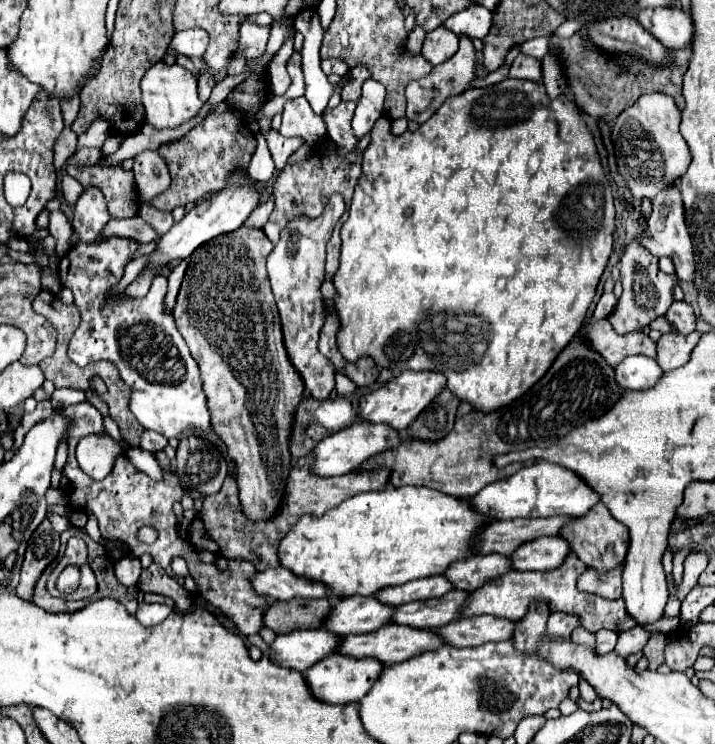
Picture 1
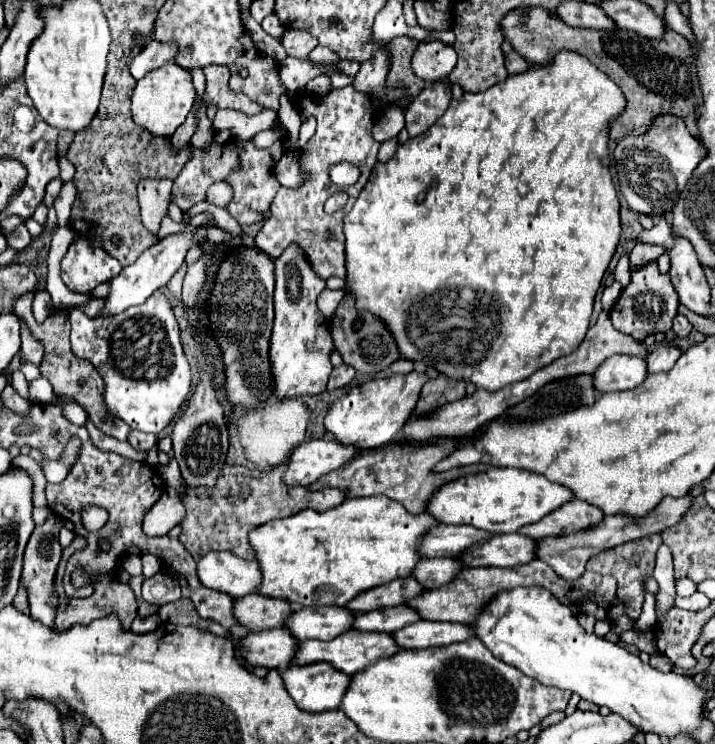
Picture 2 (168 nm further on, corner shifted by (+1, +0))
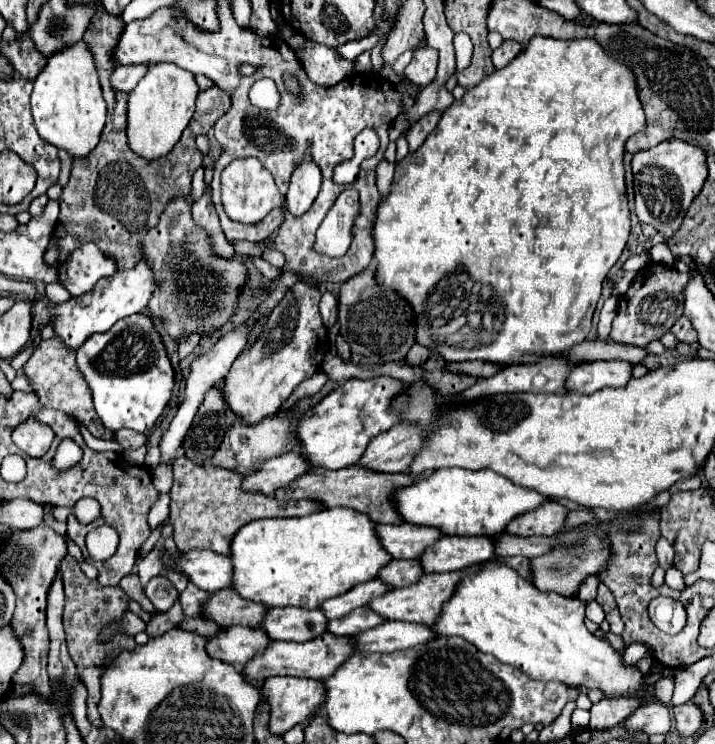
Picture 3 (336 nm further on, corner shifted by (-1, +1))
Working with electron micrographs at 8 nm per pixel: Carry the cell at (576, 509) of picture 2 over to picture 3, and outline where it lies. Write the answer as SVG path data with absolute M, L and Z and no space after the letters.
M547 502L543 508L535 512L527 512L527 516L519 516L507 526L507 532L513 536L553 536L567 522L569 510L559 502Z

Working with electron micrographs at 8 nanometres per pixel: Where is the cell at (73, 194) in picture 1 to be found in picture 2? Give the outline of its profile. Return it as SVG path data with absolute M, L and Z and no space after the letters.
M69 181L69 183L65 183L63 187L61 187L61 193L57 195L57 199L55 199L55 203L53 203L53 207L55 207L55 211L57 211L57 217L59 219L65 219L65 223L58 223L58 224L65 224L65 226L69 225L69 215L71 215L71 205L73 205L73 201L75 201L75 185L73 185L73 181Z

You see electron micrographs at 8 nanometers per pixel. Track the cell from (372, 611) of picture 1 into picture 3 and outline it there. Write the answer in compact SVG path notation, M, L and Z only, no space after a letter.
M269 608L263 630L271 640L307 642L327 632L327 618L323 610L307 608Z

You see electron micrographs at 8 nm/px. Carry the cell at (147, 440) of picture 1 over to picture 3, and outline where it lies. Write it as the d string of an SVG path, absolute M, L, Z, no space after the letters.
M119 430L115 432L115 440L121 444L123 450L137 450L141 446L147 446L147 436L133 432L133 430Z

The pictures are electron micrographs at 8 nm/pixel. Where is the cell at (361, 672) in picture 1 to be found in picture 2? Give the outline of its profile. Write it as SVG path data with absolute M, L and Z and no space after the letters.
M327 663L287 667L281 677L295 705L307 713L337 709L351 681L351 677Z

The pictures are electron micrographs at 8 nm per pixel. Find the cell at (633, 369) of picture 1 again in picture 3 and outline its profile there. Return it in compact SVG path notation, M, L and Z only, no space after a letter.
M595 360L577 366L567 378L565 388L579 394L593 394L605 386L625 386L633 378L633 364L625 360Z

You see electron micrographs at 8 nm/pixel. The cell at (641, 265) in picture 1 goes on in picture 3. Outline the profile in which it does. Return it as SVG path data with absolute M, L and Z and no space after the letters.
M657 264L655 267L650 272L649 281L656 280L656 292L652 292L653 294L649 292L649 296L639 296L641 284L639 284L639 280L633 280L629 290L623 296L619 296L617 318L613 320L613 328L609 334L615 342L645 348L651 340L657 340L665 332L669 332L669 328L675 324L675 320L683 314L683 284L689 280L688 273L681 273L662 264Z

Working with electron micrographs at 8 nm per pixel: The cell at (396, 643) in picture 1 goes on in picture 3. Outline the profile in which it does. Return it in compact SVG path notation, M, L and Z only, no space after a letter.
M325 632L323 636L317 636L307 642L271 642L265 652L259 652L251 664L245 666L243 674L247 678L269 678L269 676L297 676L297 678L315 678L325 680L333 676L339 666L351 658L357 652L353 640L349 636L331 636L331 632Z

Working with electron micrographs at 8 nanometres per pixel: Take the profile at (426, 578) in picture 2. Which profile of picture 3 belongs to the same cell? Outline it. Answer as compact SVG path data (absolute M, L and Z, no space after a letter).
M391 560L391 564L387 564L383 572L379 572L379 580L393 588L401 588L415 584L415 580L419 582L423 574L425 570L419 560Z

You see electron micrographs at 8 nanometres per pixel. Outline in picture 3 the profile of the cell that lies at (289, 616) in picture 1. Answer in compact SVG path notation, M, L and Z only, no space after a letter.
M225 588L223 592L215 592L211 600L205 604L205 618L217 622L221 628L229 626L249 626L259 628L267 614L267 606L255 604L253 600L245 600L233 588Z

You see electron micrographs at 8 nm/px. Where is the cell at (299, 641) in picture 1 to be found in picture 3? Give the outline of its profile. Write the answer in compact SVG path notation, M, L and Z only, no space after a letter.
M239 626L221 630L215 638L211 638L207 650L213 658L233 664L237 670L241 670L255 658L257 652L263 652L267 644L271 644L271 638L265 636L263 628Z

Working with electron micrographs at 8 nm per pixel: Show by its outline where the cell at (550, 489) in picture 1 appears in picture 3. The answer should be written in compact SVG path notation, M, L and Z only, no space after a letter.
M441 468L425 480L397 492L397 508L405 522L443 528L443 532L457 536L495 536L521 514L537 510L549 502L549 496L511 484L509 478L493 470L465 470Z

